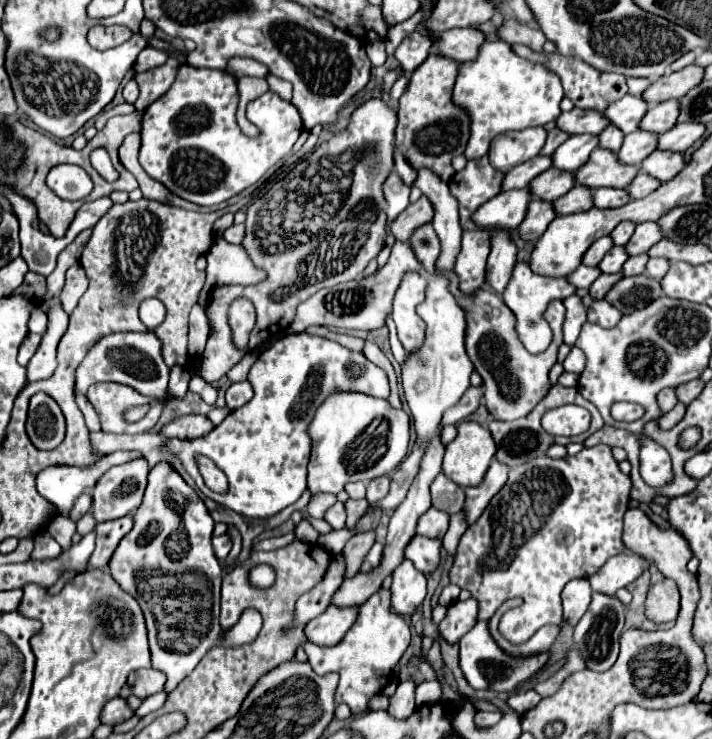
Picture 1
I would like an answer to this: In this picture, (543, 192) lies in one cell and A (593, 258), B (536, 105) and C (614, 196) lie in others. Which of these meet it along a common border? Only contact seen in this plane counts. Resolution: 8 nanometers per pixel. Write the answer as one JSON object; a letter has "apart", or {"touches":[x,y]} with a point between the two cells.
{"A":"apart","B":"apart","C":"apart"}

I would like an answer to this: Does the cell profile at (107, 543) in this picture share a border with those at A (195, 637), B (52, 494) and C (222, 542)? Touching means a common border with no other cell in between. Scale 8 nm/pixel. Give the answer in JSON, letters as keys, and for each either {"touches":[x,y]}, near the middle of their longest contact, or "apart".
{"A":{"touches":[120,539]},"B":"apart","C":"apart"}

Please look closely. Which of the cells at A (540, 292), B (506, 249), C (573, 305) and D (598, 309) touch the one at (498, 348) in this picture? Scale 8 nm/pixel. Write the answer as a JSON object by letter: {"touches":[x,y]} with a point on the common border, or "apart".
{"A":{"touches":[543,318]},"B":{"touches":[492,290]},"C":{"touches":[563,320]},"D":"apart"}

